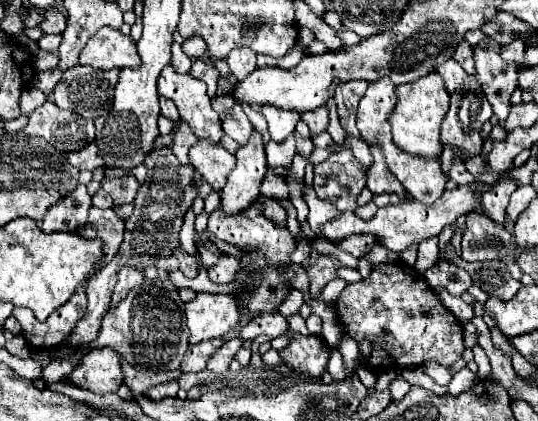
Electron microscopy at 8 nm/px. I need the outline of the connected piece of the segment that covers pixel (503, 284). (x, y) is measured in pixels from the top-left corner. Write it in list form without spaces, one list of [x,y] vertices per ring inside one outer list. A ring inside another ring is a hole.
[[[465,261],[463,267],[469,271],[473,283],[491,297],[509,301],[521,287],[521,283],[509,275],[507,267],[501,261],[481,261],[481,263]]]

